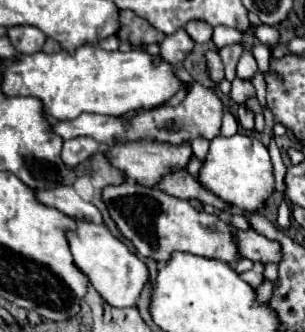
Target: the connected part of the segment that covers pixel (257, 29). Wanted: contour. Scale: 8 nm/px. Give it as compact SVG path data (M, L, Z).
M250 25L250 29L248 29L250 33L252 33L252 37L254 39L258 39L262 45L266 45L270 51L278 45L278 39L280 39L280 33L278 33L278 29L274 29L274 27L270 27L270 25Z

